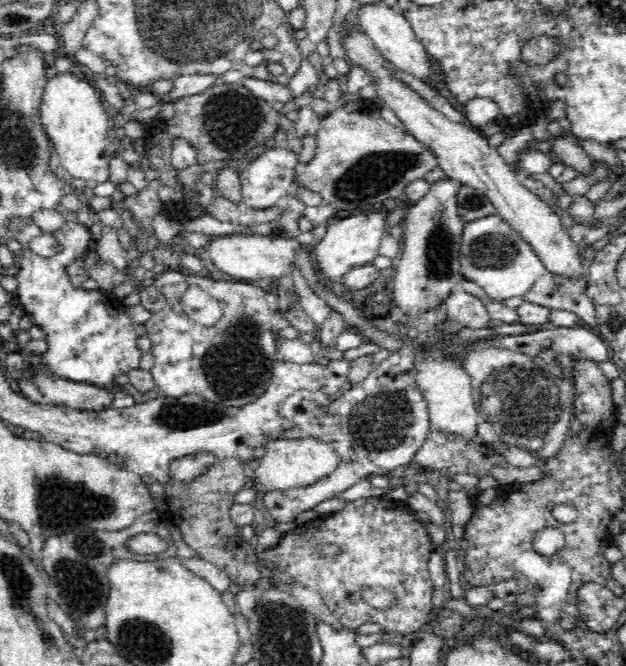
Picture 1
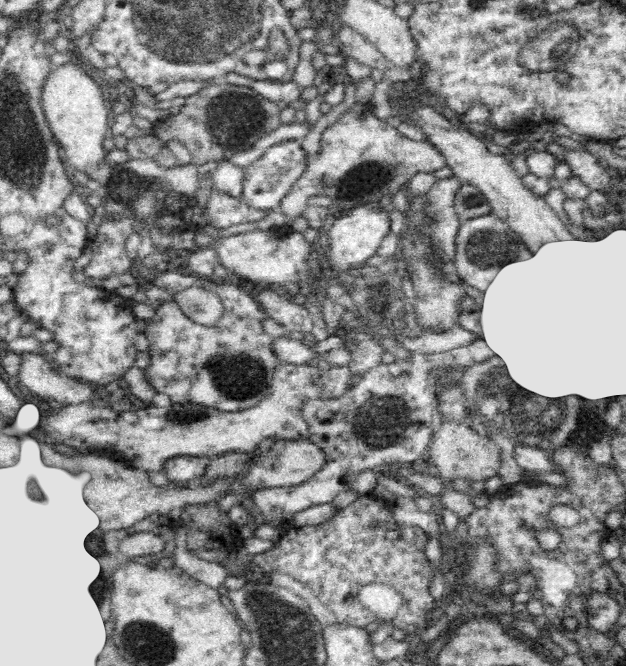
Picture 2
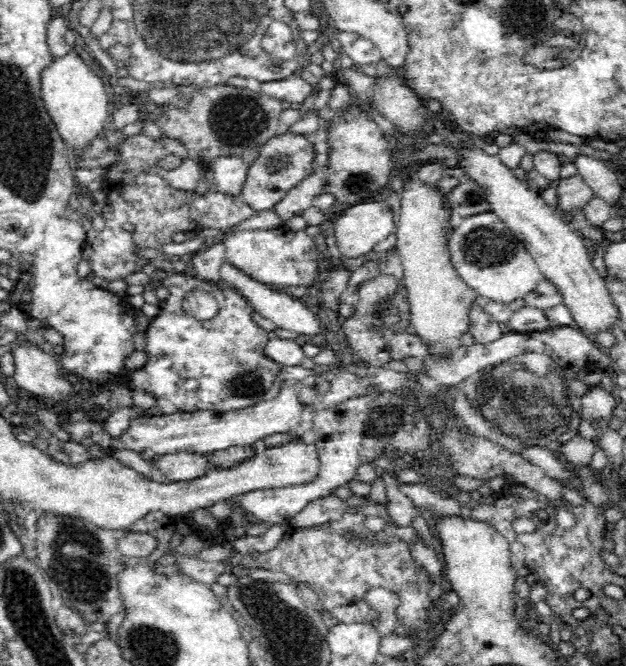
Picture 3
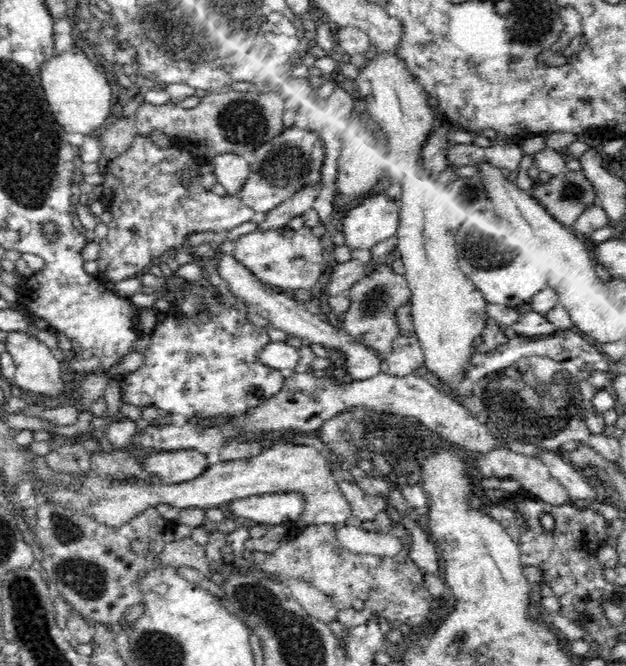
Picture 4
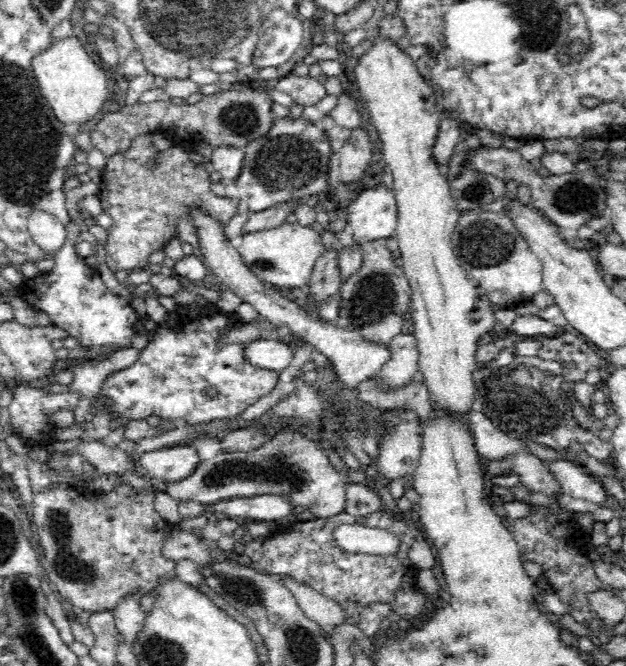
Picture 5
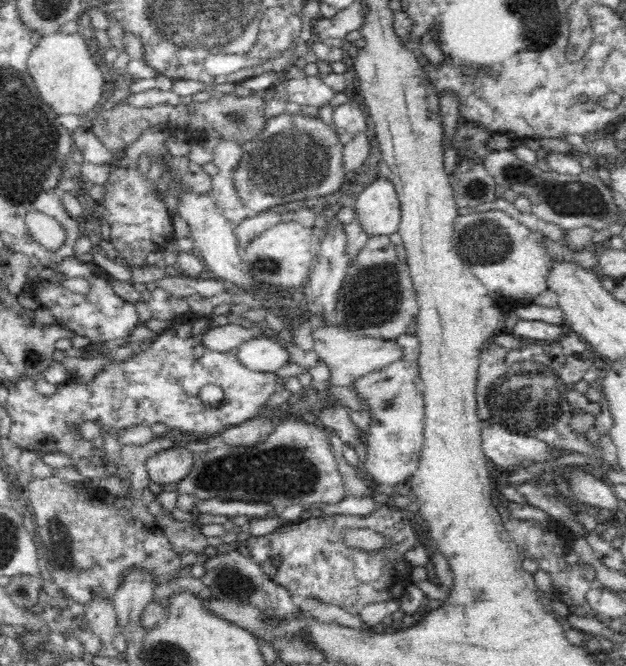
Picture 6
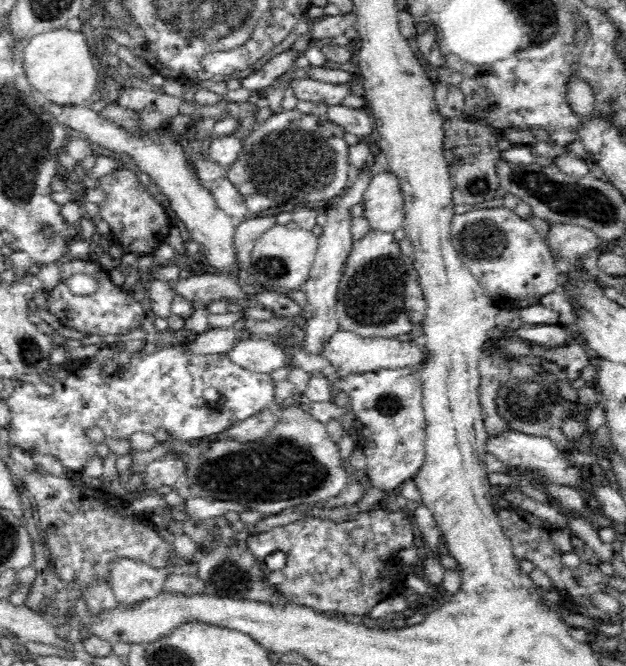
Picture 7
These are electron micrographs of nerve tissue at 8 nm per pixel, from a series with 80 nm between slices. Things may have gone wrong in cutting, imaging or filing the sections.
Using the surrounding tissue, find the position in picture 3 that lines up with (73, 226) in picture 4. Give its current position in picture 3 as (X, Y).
(70, 224)

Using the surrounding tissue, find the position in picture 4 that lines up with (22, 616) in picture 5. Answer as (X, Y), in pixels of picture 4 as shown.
(25, 618)

